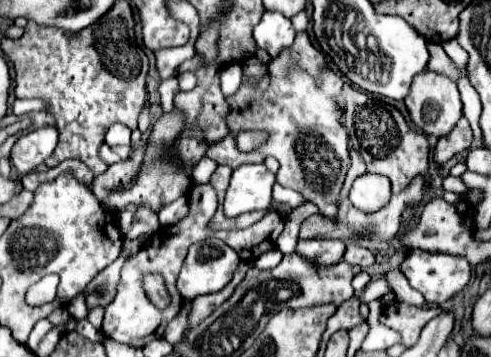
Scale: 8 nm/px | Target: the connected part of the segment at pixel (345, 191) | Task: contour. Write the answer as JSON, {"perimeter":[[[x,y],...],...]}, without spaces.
{"perimeter":[[[349,148],[349,154],[351,154],[351,168],[349,168],[347,172],[343,187],[340,192],[338,204],[340,204],[344,198],[348,197],[351,185],[355,178],[367,172],[367,168],[365,168],[365,162],[363,162],[363,158],[359,156],[359,152],[357,152],[355,148]]]}

